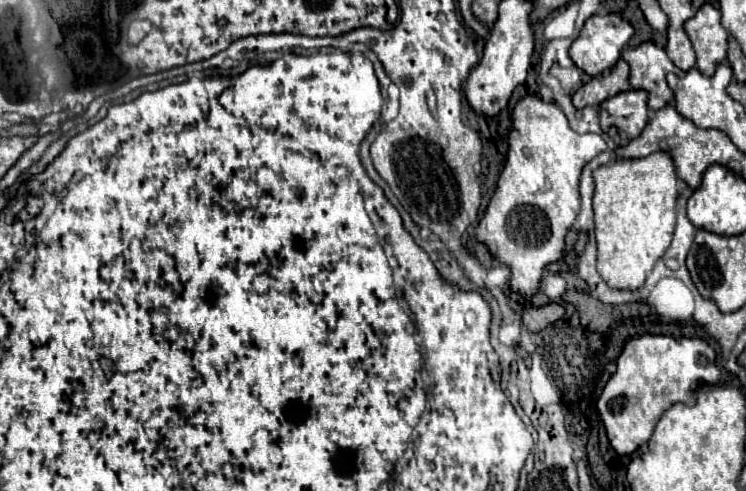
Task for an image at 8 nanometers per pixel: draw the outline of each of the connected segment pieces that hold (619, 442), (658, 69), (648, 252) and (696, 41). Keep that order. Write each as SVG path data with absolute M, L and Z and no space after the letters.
M640 335L630 339L616 361L616 373L598 399L598 413L612 449L620 455L634 453L650 439L656 421L668 407L688 399L698 385L726 381L730 381L730 375L716 367L716 351L706 339L676 339L668 335Z
M648 41L634 49L626 49L622 57L630 65L630 85L634 89L648 91L650 109L656 111L674 99L674 93L666 83L666 73L674 65L664 49L658 49L654 43Z
M656 151L644 159L616 159L614 163L600 165L594 177L594 225L598 243L598 273L612 289L640 289L652 271L654 263L668 249L676 227L676 197L678 177L676 167L666 151Z
M706 3L686 21L684 29L696 51L698 69L704 75L712 75L728 51L728 31L720 23L720 11Z

